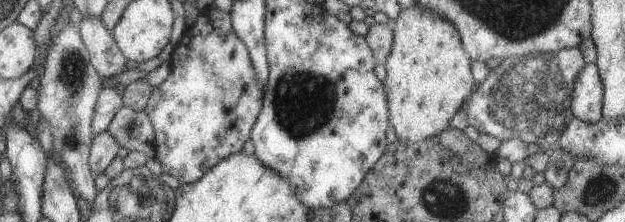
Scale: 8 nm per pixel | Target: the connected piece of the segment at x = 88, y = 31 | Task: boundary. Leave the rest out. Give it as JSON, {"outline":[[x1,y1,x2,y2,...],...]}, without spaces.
{"outline":[[82,17,78,25,79,33,93,69,103,81,126,69,126,59,119,51,112,33,102,26,100,18]]}

